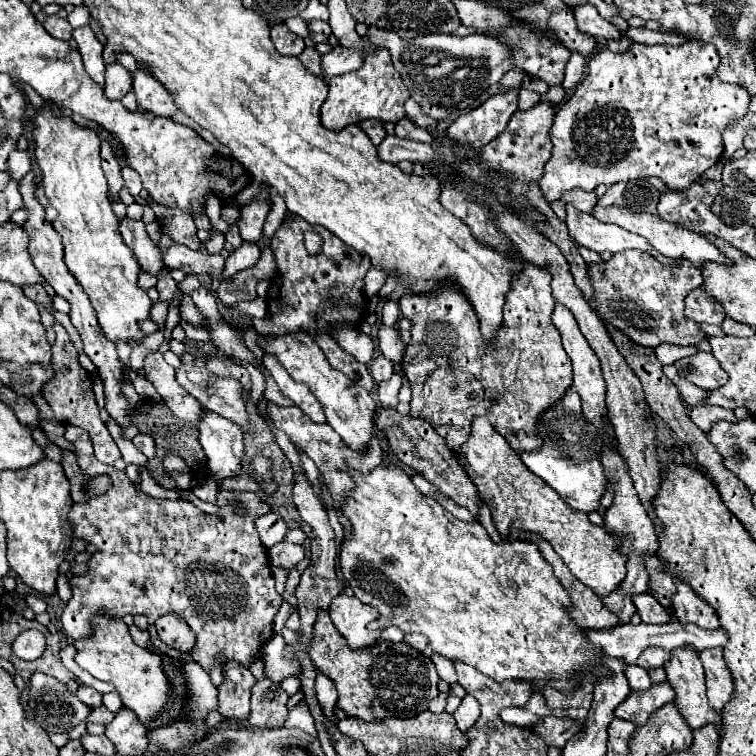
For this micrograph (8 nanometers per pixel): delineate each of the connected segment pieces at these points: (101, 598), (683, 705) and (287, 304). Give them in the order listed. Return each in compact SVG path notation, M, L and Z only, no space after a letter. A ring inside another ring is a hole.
M74 425L66 427L66 439L74 443L78 465L84 473L90 475L108 475L112 479L112 487L90 501L74 503L70 509L70 523L74 529L74 537L86 539L92 545L98 547L98 553L92 555L88 563L88 575L72 577L72 599L68 601L64 613L62 613L62 625L68 637L76 639L88 639L92 633L94 619L98 615L106 615L112 619L120 619L126 613L130 615L144 615L148 617L148 633L156 649L170 655L176 661L194 661L198 663L212 679L212 683L218 687L222 683L222 661L218 661L218 655L224 655L224 659L234 659L242 665L248 665L256 661L262 651L262 647L268 643L268 639L274 635L274 615L278 613L282 605L282 595L274 589L272 569L268 565L268 551L262 545L254 519L270 513L270 505L262 501L256 493L250 491L232 491L218 487L218 513L204 513L198 507L194 507L188 501L170 501L170 499L154 499L134 487L134 483L126 477L124 471L116 471L112 465L104 465L94 457L90 437L84 429L78 429ZM244 501L254 507L254 517L242 517L234 515L232 503ZM168 611L176 611L186 619L190 629L196 633L196 647L188 657L180 657L178 651L172 647L168 649L166 643L156 633L156 619L166 615Z
M680 647L678 651L672 651L672 655L674 655L674 659L670 659L670 663L666 663L664 669L668 675L668 683L676 691L674 705L678 707L680 715L686 719L686 723L690 725L692 731L700 729L708 723L714 723L718 733L722 735L722 713L708 705L706 685L704 685L704 669L702 669L702 661L698 659L698 651L694 651L694 647Z
M294 215L290 223L284 223L276 235L270 241L270 249L276 257L276 275L272 277L272 285L268 289L266 303L270 307L270 315L264 319L254 319L254 327L258 333L294 333L294 331L306 331L310 333L320 349L324 351L328 363L342 371L348 379L352 379L356 385L372 391L374 379L370 379L370 371L366 365L358 363L354 357L346 355L334 339L330 339L330 327L334 323L346 323L346 325L360 325L366 311L366 299L362 295L364 277L368 269L372 267L368 255L346 247L336 235L332 235L324 227L310 227L302 217ZM304 231L316 231L322 235L322 251L318 255L308 255L304 247Z

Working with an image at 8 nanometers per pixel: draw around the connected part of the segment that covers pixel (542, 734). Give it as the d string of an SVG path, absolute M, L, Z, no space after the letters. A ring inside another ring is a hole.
M554 715L550 717L542 717L538 723L534 723L530 727L540 739L544 739L546 745L550 747L558 747L562 749L566 745L566 741L576 735L582 727L574 727L574 723L570 723L570 719L558 719Z

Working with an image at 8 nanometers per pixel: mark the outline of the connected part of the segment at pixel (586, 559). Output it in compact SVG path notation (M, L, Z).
M486 417L474 419L470 439L462 445L462 453L464 459L460 459L460 465L478 487L482 501L490 507L494 527L502 539L510 537L510 529L542 535L564 559L572 575L578 577L578 581L590 587L596 595L606 597L620 589L626 577L626 557L618 553L614 539L606 535L604 527L590 523L584 511L576 511L566 505L552 487L530 473L528 467L520 461L518 453L510 449L506 439L502 439L502 435L494 429L494 425L490 425Z

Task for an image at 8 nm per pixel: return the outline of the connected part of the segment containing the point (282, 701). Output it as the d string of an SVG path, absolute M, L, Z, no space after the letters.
M270 679L256 681L252 685L252 711L248 721L256 727L282 727L288 717L288 695L278 683Z

